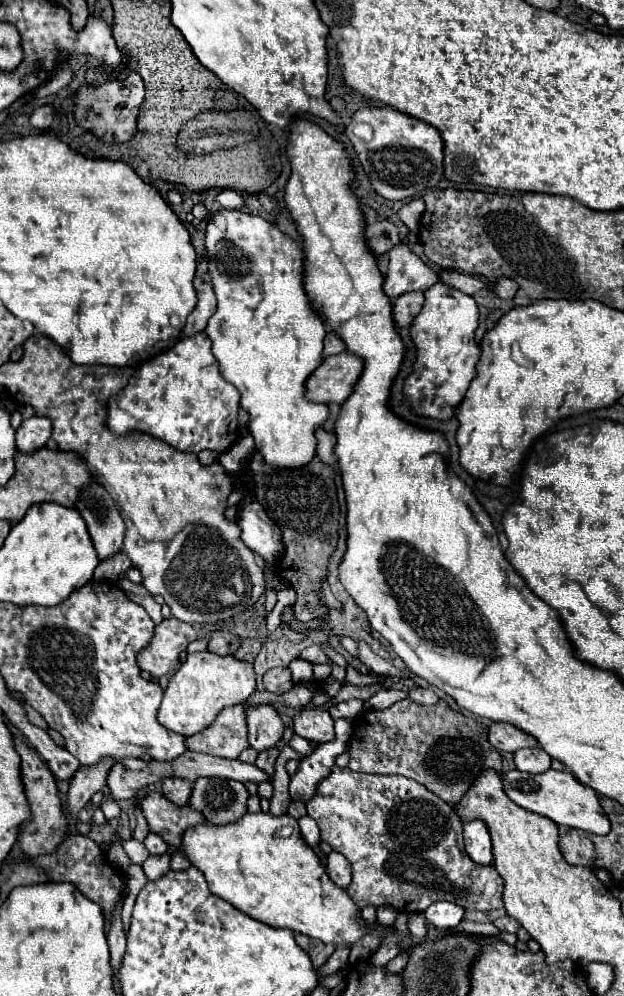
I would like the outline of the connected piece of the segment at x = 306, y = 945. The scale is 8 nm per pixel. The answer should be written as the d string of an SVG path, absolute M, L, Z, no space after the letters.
M295 933L295 941L297 941L297 945L299 945L303 951L307 951L307 955L311 957L315 969L323 967L325 961L327 961L327 959L333 955L333 951L335 951L335 945L321 943L321 941L311 939L311 937L307 937L307 935L301 935L301 933Z

